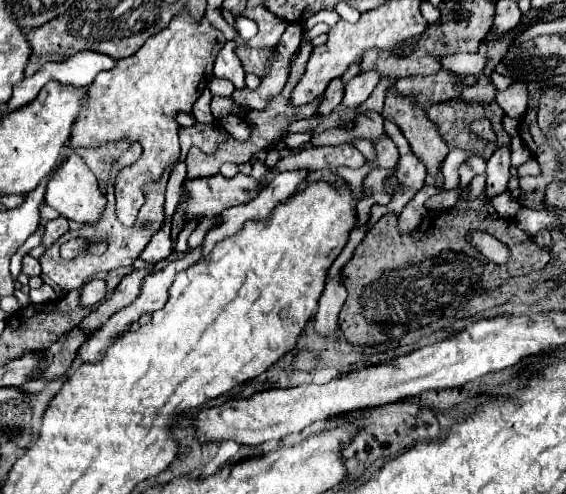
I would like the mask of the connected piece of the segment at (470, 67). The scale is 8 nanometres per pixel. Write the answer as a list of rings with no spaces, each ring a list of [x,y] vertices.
[[[458,53],[446,55],[440,59],[440,65],[457,74],[478,75],[486,65],[486,57],[482,53]]]

